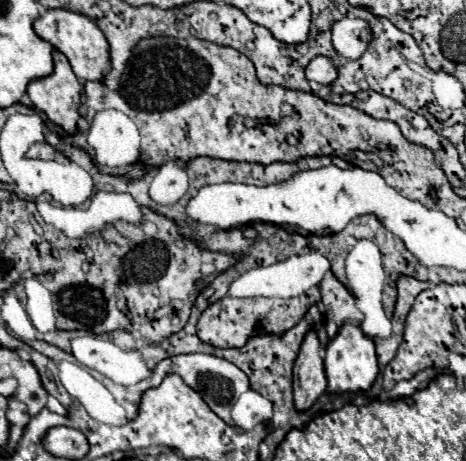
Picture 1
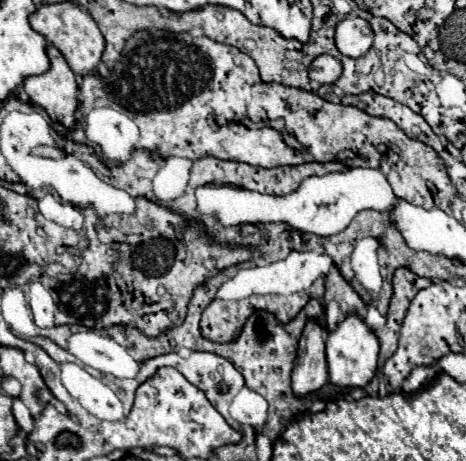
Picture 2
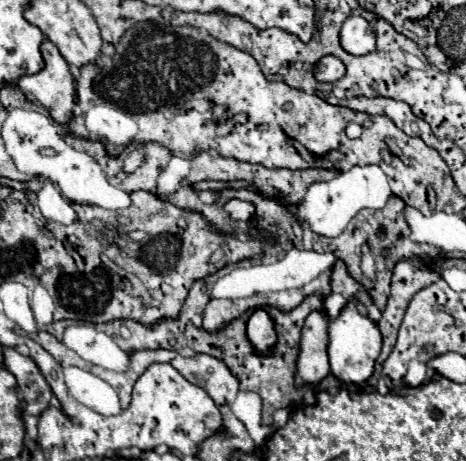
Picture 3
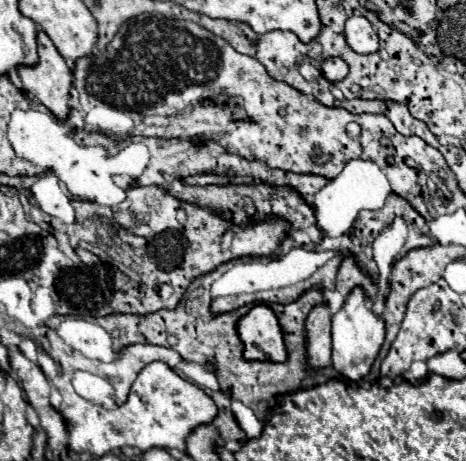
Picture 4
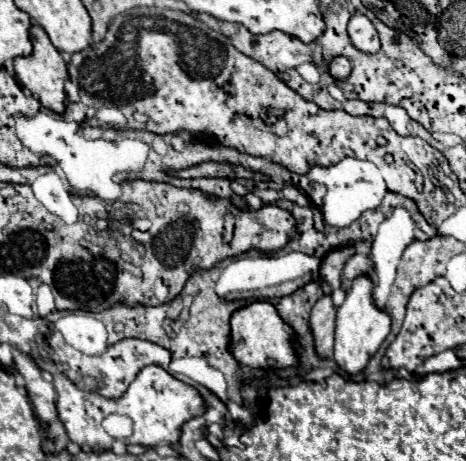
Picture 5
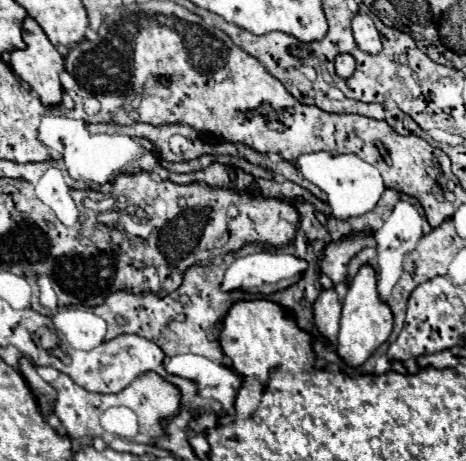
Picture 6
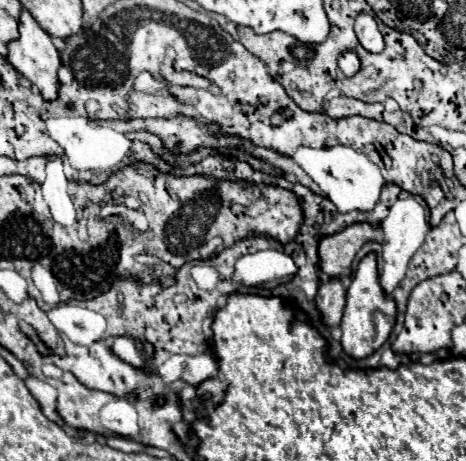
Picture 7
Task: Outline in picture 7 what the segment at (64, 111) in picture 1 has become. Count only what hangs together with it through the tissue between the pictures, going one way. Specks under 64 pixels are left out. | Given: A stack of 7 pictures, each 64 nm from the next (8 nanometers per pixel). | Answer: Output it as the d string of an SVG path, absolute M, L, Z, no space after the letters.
M28 10L20 16L20 38L8 44L8 62L24 76L28 78L42 94L44 100L56 100L58 98L58 68L60 68L60 54L52 44L52 38L36 24L32 14Z

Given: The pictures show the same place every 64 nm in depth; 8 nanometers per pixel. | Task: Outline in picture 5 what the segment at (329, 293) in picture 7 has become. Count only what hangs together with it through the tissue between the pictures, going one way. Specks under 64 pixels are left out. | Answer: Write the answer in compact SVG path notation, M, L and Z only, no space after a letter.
M330 296L320 298L310 312L310 330L314 334L314 348L320 358L332 358L336 308Z

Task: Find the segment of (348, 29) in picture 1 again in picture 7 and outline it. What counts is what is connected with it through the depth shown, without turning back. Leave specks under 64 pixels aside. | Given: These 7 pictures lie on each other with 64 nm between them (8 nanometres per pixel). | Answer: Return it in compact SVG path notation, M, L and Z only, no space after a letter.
M358 14L356 24L354 24L354 32L358 36L358 42L372 54L378 54L384 50L384 38L376 26L374 16L370 14Z

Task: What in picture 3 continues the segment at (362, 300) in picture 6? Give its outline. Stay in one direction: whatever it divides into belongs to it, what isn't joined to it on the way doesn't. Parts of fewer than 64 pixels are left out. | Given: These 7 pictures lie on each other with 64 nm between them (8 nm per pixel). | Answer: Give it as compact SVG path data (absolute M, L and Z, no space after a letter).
M350 300L348 306L342 310L342 314L336 320L332 320L328 326L330 370L340 382L346 382L346 384L366 382L374 372L374 362L380 354L380 346L382 346L382 336L378 326L368 316L362 316L358 312L354 300Z

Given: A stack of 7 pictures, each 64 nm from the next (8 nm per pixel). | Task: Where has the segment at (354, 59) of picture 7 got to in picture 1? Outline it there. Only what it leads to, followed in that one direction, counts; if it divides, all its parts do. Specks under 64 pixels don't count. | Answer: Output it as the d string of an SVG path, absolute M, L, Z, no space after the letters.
M316 56L308 66L306 66L306 78L314 80L318 84L332 84L336 80L338 72L336 66L330 58L326 56Z

